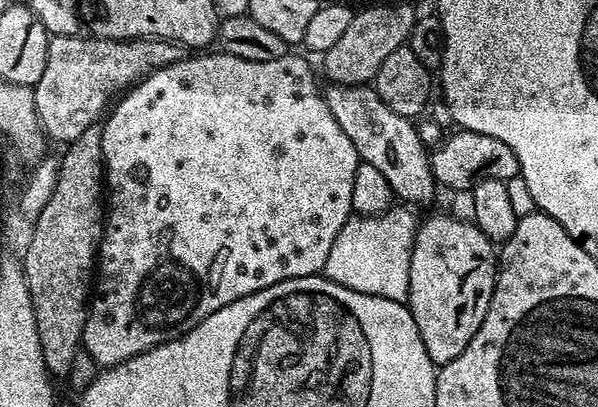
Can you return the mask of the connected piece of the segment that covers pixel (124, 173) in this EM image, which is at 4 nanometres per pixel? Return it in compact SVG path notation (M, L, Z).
M200 52L200 53L197 53L197 54L200 54L200 55L198 55L198 56L197 56L197 58L195 58L195 56L192 56L192 57L189 57L189 58L188 58L188 59L187 59L187 60L185 60L185 61L183 61L183 62L175 62L175 63L174 63L174 64L170 64L170 65L169 65L169 66L166 66L166 67L164 67L164 69L163 69L163 70L156 70L156 71L154 71L154 73L152 73L152 74L149 74L149 75L148 75L148 77L146 77L146 78L142 78L142 79L140 79L140 81L139 81L139 83L138 83L138 84L137 84L137 85L135 85L135 86L133 86L133 87L131 87L131 90L130 90L130 92L128 92L128 93L125 93L125 94L124 94L124 95L123 95L123 98L122 98L122 100L120 100L120 101L124 101L124 102L120 102L120 101L117 101L117 102L116 102L116 103L115 103L115 106L116 106L116 105L117 105L117 106L116 106L116 111L114 111L114 110L115 110L115 106L114 106L114 109L113 109L113 110L112 110L112 111L111 111L111 113L109 113L109 114L108 114L108 115L107 115L107 117L105 117L105 118L104 118L104 119L103 119L103 122L102 122L102 125L103 125L103 128L104 128L104 131L103 131L103 132L102 132L102 152L103 152L103 153L104 153L104 164L105 164L105 167L106 167L106 190L107 190L107 194L106 194L106 229L105 229L105 232L104 232L104 238L103 238L103 239L102 239L102 240L101 240L101 241L100 241L100 252L99 252L99 255L98 255L98 277L97 277L97 278L96 278L96 279L95 279L95 282L94 282L94 293L93 293L93 294L92 294L92 295L91 295L91 298L90 298L90 309L89 309L89 311L88 311L88 319L87 319L87 320L86 320L86 328L85 328L85 329L84 329L84 341L83 341L83 343L82 343L82 350L83 350L83 353L84 353L84 354L85 354L85 355L86 355L86 354L87 354L87 353L88 353L88 354L89 354L89 356L90 356L90 357L92 357L92 358L93 358L93 360L94 360L94 361L96 361L96 362L97 362L97 364L98 364L98 365L97 365L97 367L100 367L100 368L107 368L107 367L110 367L110 366L117 366L117 365L118 365L118 364L122 364L122 363L123 363L123 362L124 362L124 359L126 359L126 358L133 358L133 357L134 357L134 356L138 356L138 355L139 355L139 354L140 354L140 352L141 352L141 351L142 351L142 350L149 350L149 349L150 349L150 348L154 348L154 347L155 347L155 346L156 346L156 344L157 344L157 342L168 342L168 341L169 341L169 340L170 340L170 339L171 339L171 338L178 338L178 337L180 337L180 335L182 335L182 334L185 334L185 332L187 332L187 331L188 331L188 330L189 330L189 328L191 328L191 327L194 327L194 326L197 326L197 325L198 325L198 324L202 324L202 320L203 320L203 319L204 319L204 318L205 318L205 317L206 317L206 316L210 316L210 315L211 315L211 314L212 314L212 312L213 312L213 311L214 311L214 310L217 310L217 309L218 309L218 308L226 308L226 304L227 304L227 303L228 303L228 302L233 302L233 301L234 301L234 300L238 300L238 299L239 299L239 298L241 298L241 297L242 297L242 296L250 296L250 295L251 295L251 294L253 294L253 293L254 293L254 292L258 292L258 291L259 291L259 290L261 290L261 289L262 289L262 288L270 288L270 287L271 287L271 286L273 286L273 285L274 285L274 284L278 284L278 283L279 283L279 282L285 282L285 281L286 281L286 280L294 280L294 279L295 279L295 278L310 278L310 277L313 277L313 276L316 276L316 275L319 275L319 274L320 274L320 273L321 273L321 271L323 271L323 268L324 268L324 265L325 265L325 264L326 264L326 256L330 256L330 247L332 247L332 246L333 246L333 244L334 244L334 240L338 240L338 232L342 232L342 228L343 228L343 227L344 227L344 225L346 225L346 223L347 223L347 222L348 222L348 219L349 219L349 218L351 218L351 217L353 217L353 214L354 214L354 211L353 211L353 208L352 208L352 197L353 197L353 196L354 196L354 172L358 172L358 168L359 168L359 167L360 167L360 164L361 164L361 161L360 161L360 157L359 157L359 156L358 156L358 152L357 152L357 151L356 151L356 149L355 149L355 148L354 148L354 144L350 144L350 140L349 140L349 138L347 138L347 137L346 137L346 132L342 132L342 128L338 128L338 120L334 120L334 116L330 116L330 108L329 108L329 107L328 107L328 105L327 105L327 104L325 104L325 102L324 102L324 95L323 95L323 93L322 93L322 90L321 90L321 87L319 87L319 88L318 88L318 87L316 87L316 78L315 78L315 76L314 76L314 75L312 75L312 66L311 66L311 64L310 64L310 63L308 63L308 62L307 62L307 60L308 60L308 61L309 61L309 59L308 59L308 58L307 58L307 57L304 57L304 58L305 58L305 59L304 59L304 58L299 58L299 56L298 56L298 55L296 55L296 52L290 52L290 53L289 53L289 54L287 54L287 55L286 55L286 56L282 56L282 57L281 57L281 58L279 58L279 59L278 59L278 60L242 60L242 59L241 59L241 58L239 58L239 57L238 57L238 56L230 56L230 55L229 55L229 54L225 54L225 53L223 53L223 52L215 52L215 53L216 53L216 54L208 54L208 53L212 53L212 52Z

